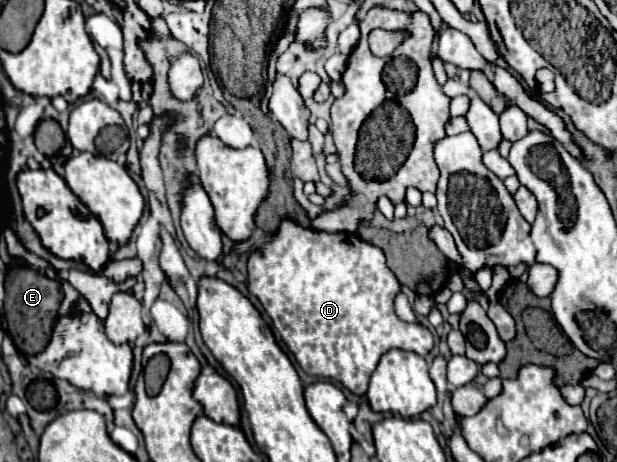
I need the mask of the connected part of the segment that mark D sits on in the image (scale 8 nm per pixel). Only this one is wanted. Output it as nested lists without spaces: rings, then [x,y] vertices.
[[[283,219],[277,233],[273,233],[261,249],[255,249],[249,255],[247,289],[259,299],[273,321],[273,329],[281,335],[301,369],[313,377],[329,377],[353,395],[365,395],[369,377],[381,355],[387,351],[403,349],[425,357],[433,349],[433,335],[427,327],[411,325],[397,317],[395,297],[401,291],[401,283],[385,265],[383,251],[355,233],[321,233],[303,227],[293,219]]]

